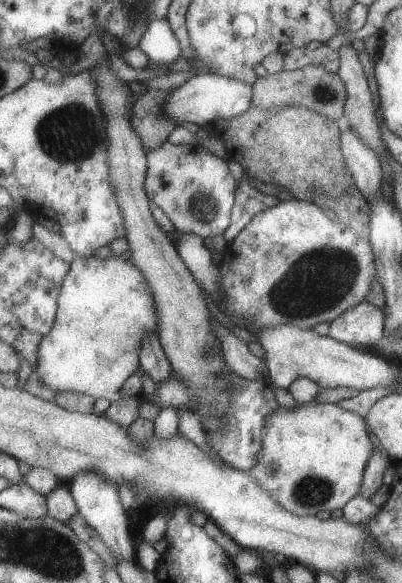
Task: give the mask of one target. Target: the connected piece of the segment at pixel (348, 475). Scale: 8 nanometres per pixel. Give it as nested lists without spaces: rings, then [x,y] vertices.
[[[313,401],[306,403],[305,405],[296,405],[294,407],[277,406],[276,410],[271,411],[266,419],[264,425],[264,436],[261,440],[261,451],[260,458],[257,463],[250,467],[246,472],[264,489],[281,507],[284,507],[288,512],[299,517],[305,516],[316,516],[319,511],[333,511],[334,509],[342,509],[344,505],[350,499],[353,499],[358,495],[364,478],[364,471],[366,470],[369,458],[371,454],[375,451],[375,447],[369,438],[369,433],[367,432],[367,425],[365,425],[366,419],[363,416],[357,414],[357,412],[352,412],[350,410],[345,410],[341,408],[336,403],[327,403]]]

